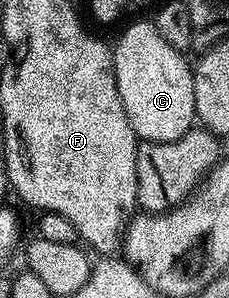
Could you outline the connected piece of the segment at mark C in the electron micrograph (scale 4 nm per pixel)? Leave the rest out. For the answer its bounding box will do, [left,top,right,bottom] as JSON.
[112,20,195,142]

